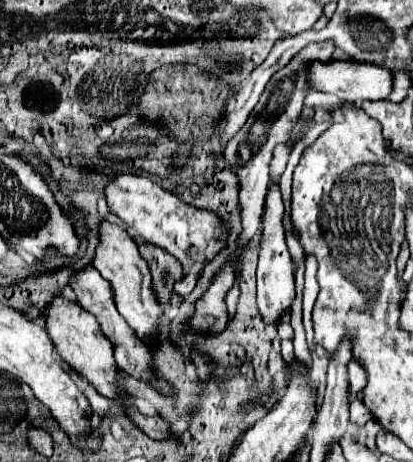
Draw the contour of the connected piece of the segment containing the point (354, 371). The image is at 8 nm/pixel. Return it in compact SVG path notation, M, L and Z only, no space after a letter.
M352 360L348 364L348 380L349 393L351 396L356 397L357 393L364 388L367 382L367 376L364 376L364 370L360 368L360 364L356 360Z

